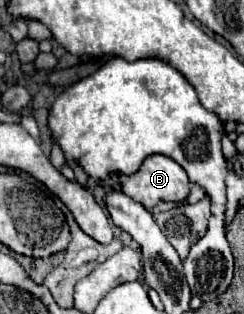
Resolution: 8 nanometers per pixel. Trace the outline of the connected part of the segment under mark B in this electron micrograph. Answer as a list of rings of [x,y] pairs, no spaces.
[[[148,156],[138,172],[120,176],[122,192],[134,202],[152,210],[158,202],[184,202],[188,196],[188,176],[180,164],[168,156]]]

